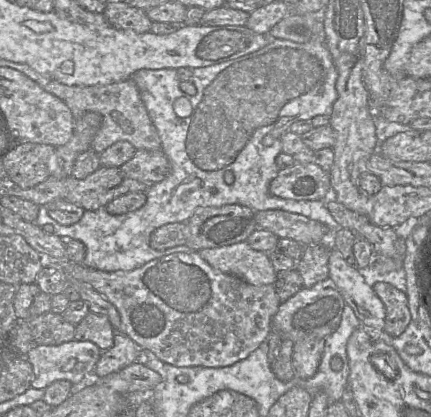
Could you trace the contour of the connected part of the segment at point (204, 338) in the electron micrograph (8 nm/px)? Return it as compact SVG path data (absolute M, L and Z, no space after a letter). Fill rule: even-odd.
M192 251L190 253L173 253L160 258L155 258L131 271L102 271L87 267L84 264L71 262L68 259L48 261L45 259L45 262L49 262L48 265L57 265L66 275L71 275L79 280L91 284L95 290L97 290L117 308L121 318L121 330L117 330L117 332L126 334L142 349L151 350L160 360L177 367L226 367L245 359L262 343L267 341L271 331L272 318L277 313L281 303L275 290L275 284L255 286L234 275L222 273L208 264L197 251Z

